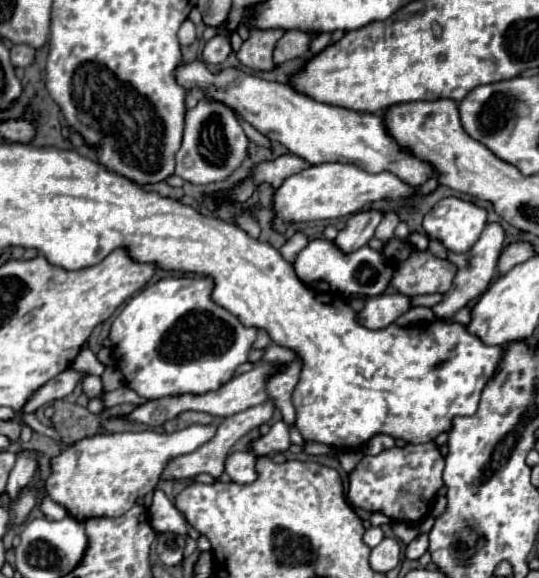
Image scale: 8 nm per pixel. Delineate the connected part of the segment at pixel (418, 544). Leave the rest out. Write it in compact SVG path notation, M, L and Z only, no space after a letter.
M419 534L419 536L407 546L405 556L407 556L409 560L419 560L419 558L427 552L427 548L429 548L429 538L427 538L427 534Z

